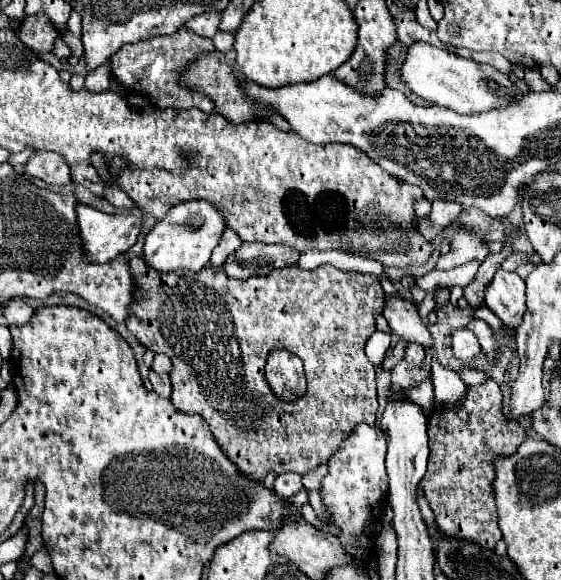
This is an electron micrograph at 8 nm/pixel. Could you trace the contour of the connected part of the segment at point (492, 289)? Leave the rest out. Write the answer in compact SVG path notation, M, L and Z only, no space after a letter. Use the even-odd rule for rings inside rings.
M498 269L486 287L486 305L510 329L518 329L522 315L526 313L524 289L524 281L518 277L518 273L508 273L504 269Z

